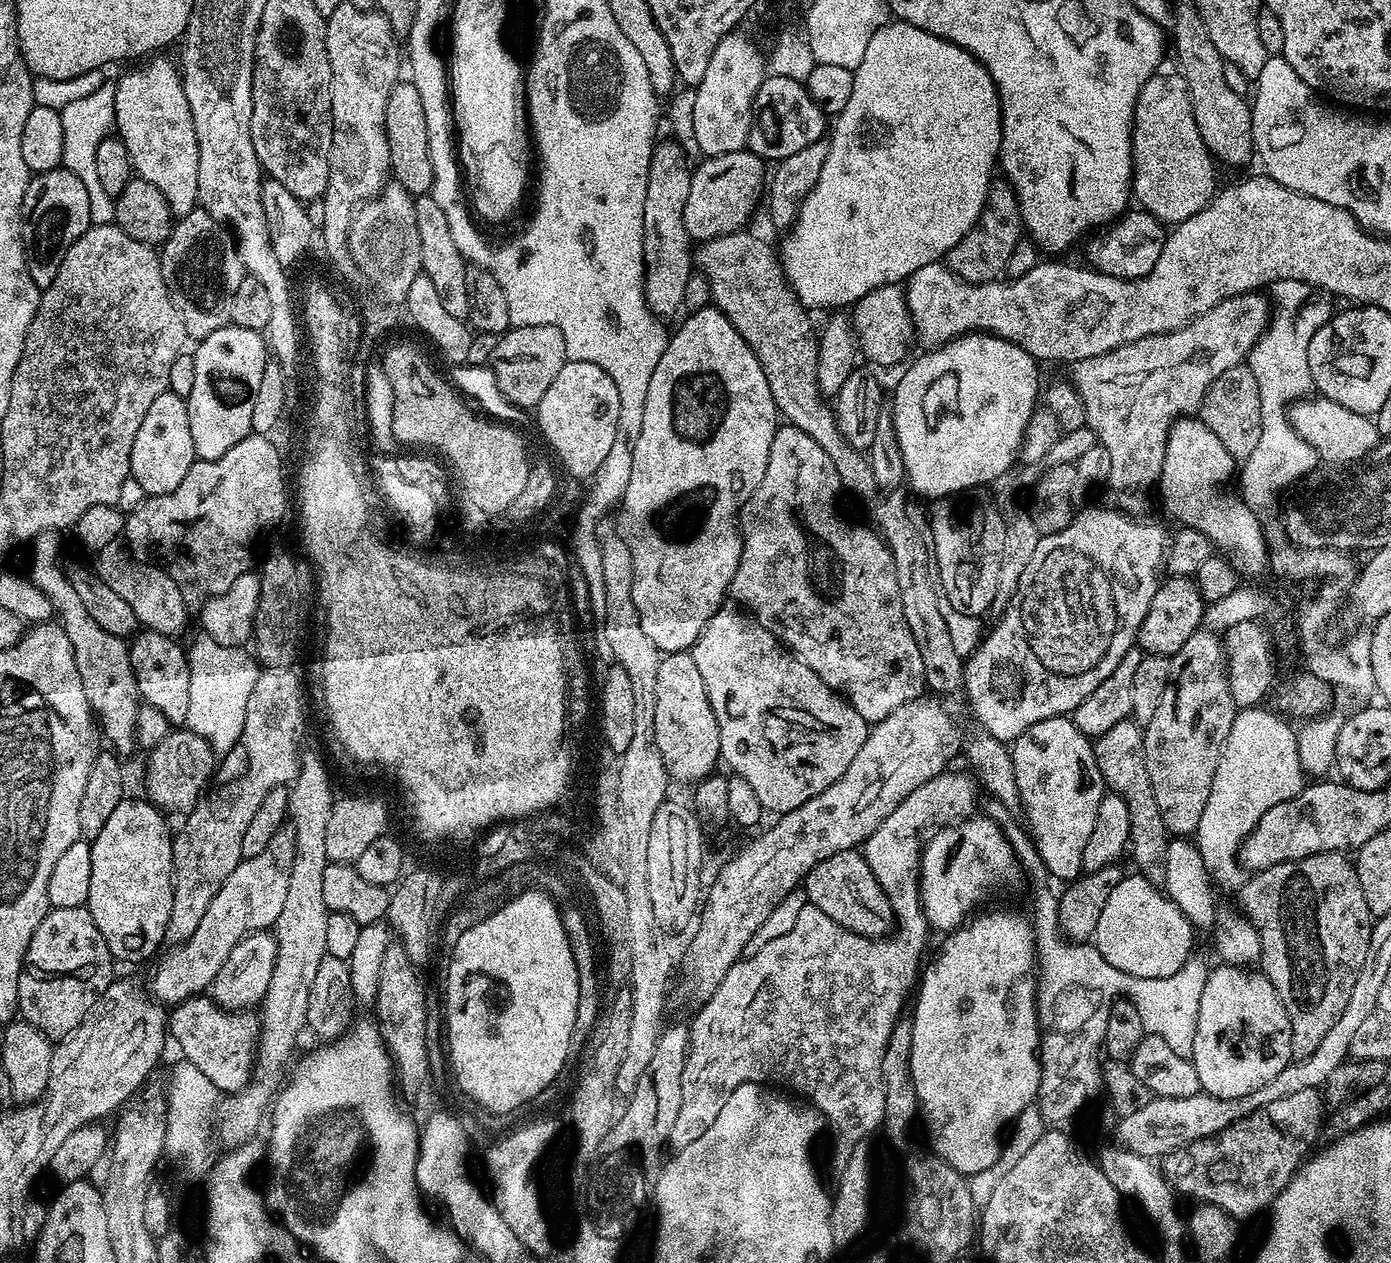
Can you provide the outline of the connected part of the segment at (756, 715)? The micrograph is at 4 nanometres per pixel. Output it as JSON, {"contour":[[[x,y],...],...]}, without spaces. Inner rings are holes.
{"contour":[[[721,606],[710,618],[710,622],[704,628],[704,633],[696,639],[690,651],[698,666],[698,671],[702,673],[702,678],[706,682],[710,706],[714,710],[714,718],[718,722],[720,755],[723,763],[725,765],[728,763],[735,775],[746,778],[746,782],[750,782],[750,787],[754,789],[754,794],[758,794],[758,802],[762,802],[764,809],[772,814],[783,814],[802,806],[802,802],[810,802],[810,798],[822,794],[822,790],[826,790],[826,786],[838,782],[838,778],[842,778],[842,774],[846,774],[850,762],[854,762],[854,754],[858,754],[858,750],[862,750],[862,742],[866,742],[870,725],[862,718],[862,714],[858,714],[858,710],[854,710],[852,704],[849,704],[840,693],[830,686],[826,686],[826,682],[822,682],[822,678],[818,678],[818,674],[814,674],[814,670],[810,670],[810,666],[806,666],[806,662],[802,662],[795,654],[789,652],[774,634],[770,634],[770,630],[763,628],[743,607],[728,607]]]}

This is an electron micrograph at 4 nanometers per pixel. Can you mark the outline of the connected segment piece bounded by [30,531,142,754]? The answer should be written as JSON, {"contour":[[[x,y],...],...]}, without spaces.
{"contour":[[[55,531],[40,532],[31,541],[32,572],[30,578],[38,590],[52,600],[52,607],[59,623],[66,630],[66,638],[70,638],[70,646],[74,646],[74,658],[78,666],[78,678],[82,678],[82,690],[86,690],[88,704],[98,717],[102,736],[109,740],[117,753],[125,754],[134,748],[136,739],[136,715],[141,706],[138,682],[134,678],[134,666],[130,662],[129,641],[122,636],[110,634],[110,630],[102,630],[90,614],[86,614],[86,606],[82,606],[82,598],[78,598],[78,590],[74,590],[71,579],[66,575],[66,568],[60,565],[60,540]]]}

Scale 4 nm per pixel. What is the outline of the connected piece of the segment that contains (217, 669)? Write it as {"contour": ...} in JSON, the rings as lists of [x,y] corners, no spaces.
{"contour":[[[203,634],[197,636],[186,648],[190,666],[190,710],[186,714],[186,728],[206,738],[213,752],[223,754],[240,744],[242,726],[246,722],[246,702],[261,669],[251,651],[222,646]]]}

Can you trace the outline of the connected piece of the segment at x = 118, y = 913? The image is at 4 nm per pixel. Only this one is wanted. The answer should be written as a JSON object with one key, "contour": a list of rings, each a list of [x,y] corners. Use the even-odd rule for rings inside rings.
{"contour":[[[125,798],[114,811],[102,834],[91,841],[90,894],[87,907],[94,918],[94,926],[106,938],[106,946],[117,961],[129,960],[136,964],[147,956],[157,955],[156,947],[165,943],[166,922],[170,922],[172,905],[172,838],[173,829],[168,829],[165,813],[147,799],[131,800]]]}

